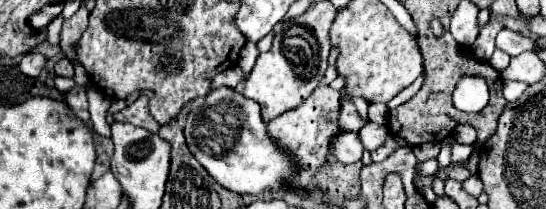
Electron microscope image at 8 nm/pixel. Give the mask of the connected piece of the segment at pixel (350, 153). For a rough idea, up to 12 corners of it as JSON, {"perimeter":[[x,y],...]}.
{"perimeter":[[344,132],[332,142],[332,154],[342,164],[362,158],[358,132]]}

